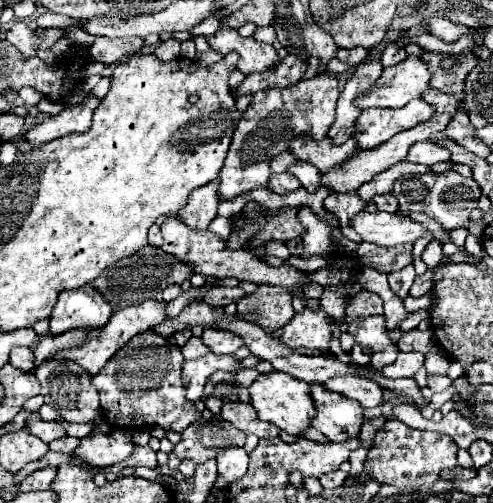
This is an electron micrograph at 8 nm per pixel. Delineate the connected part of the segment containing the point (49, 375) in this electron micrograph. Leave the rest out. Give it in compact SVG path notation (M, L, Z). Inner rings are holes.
M46 360L42 366L34 370L38 382L42 384L44 404L54 406L66 422L94 422L100 418L100 402L98 390L92 386L92 376L78 366L76 362L56 362Z

